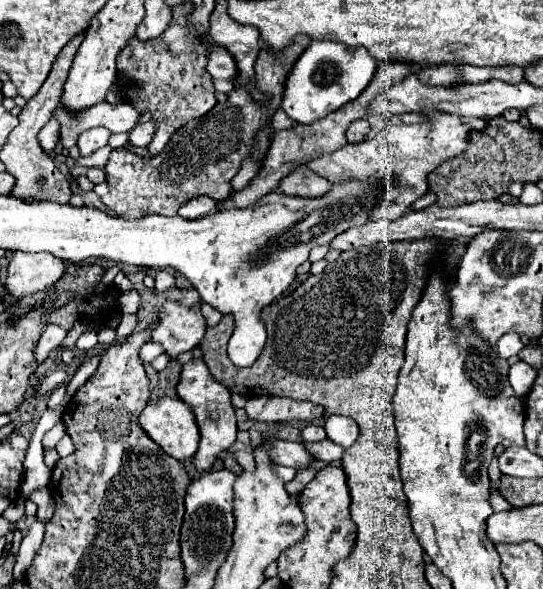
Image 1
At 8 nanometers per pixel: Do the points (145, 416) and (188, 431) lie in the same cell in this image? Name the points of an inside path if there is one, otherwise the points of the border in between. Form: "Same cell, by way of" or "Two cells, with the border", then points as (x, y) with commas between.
Same cell, by way of (182, 431)

